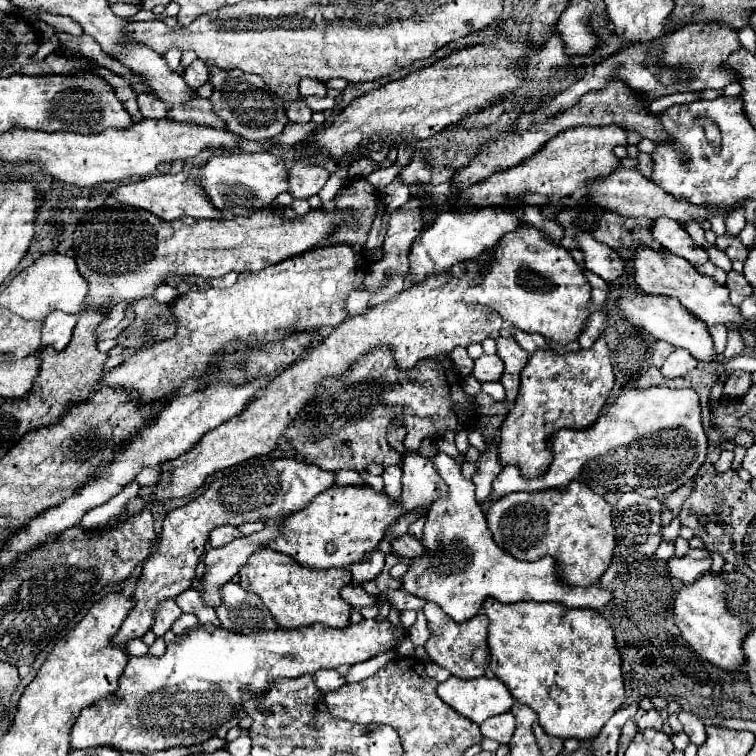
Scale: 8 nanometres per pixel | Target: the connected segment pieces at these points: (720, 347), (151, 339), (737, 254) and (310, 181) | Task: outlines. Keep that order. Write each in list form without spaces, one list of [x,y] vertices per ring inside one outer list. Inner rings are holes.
[[[709,327],[709,335],[713,337],[715,351],[721,355],[725,351],[725,345],[727,345],[727,329],[725,327]]]
[[[153,297],[135,301],[127,307],[133,311],[135,319],[129,327],[125,327],[117,335],[117,345],[127,349],[141,349],[149,343],[159,343],[169,339],[175,333],[175,319],[171,313],[171,305],[161,305]]]
[[[721,235],[721,237],[717,237],[715,247],[717,247],[717,249],[723,249],[731,261],[733,261],[733,259],[739,259],[739,261],[745,261],[745,259],[747,259],[747,247],[741,243],[739,237]]]
[[[295,161],[295,165],[289,169],[289,193],[307,199],[309,195],[319,193],[327,179],[329,171],[325,167]]]

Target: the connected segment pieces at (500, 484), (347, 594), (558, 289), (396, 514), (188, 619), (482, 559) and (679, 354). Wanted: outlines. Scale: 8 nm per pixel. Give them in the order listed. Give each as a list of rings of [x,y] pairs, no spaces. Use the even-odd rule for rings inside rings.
[[[651,387],[651,389],[645,389],[645,391],[637,391],[637,389],[623,391],[623,393],[617,397],[617,401],[615,401],[613,405],[607,407],[607,413],[603,413],[603,415],[601,415],[601,417],[599,417],[591,427],[587,427],[587,429],[559,429],[559,431],[555,431],[555,433],[549,437],[547,447],[549,447],[549,451],[553,453],[553,461],[551,461],[551,465],[547,467],[547,471],[545,471],[543,475],[539,475],[539,477],[531,477],[531,479],[529,479],[529,477],[523,477],[523,475],[521,475],[521,471],[519,471],[517,465],[505,465],[505,467],[501,469],[501,473],[495,477],[495,481],[493,481],[493,495],[489,497],[487,503],[495,501],[495,499],[501,499],[501,497],[505,497],[505,495],[509,495],[509,493],[513,493],[513,491],[565,489],[571,481],[579,481],[579,483],[587,485],[591,491],[601,493],[601,495],[605,495],[605,493],[619,493],[619,495],[623,495],[623,493],[627,493],[627,491],[637,491],[637,493],[643,495],[643,497],[661,497],[661,495],[665,495],[665,493],[675,491],[679,485],[685,485],[687,481],[691,481],[693,475],[697,473],[697,469],[701,467],[701,463],[705,461],[705,453],[707,453],[707,437],[705,437],[705,431],[703,431],[703,425],[701,425],[699,395],[697,395],[693,389],[679,389],[679,391],[673,391],[673,389],[667,389],[667,387]]]
[[[347,585],[343,591],[341,591],[343,599],[353,605],[355,609],[361,609],[361,607],[373,607],[375,605],[375,597],[365,593],[361,587],[353,587],[353,585]]]
[[[519,223],[519,227],[511,233],[505,233],[495,251],[493,259],[489,261],[487,269],[481,271],[477,285],[471,285],[465,289],[463,299],[469,303],[479,303],[495,309],[507,323],[513,327],[527,331],[527,333],[541,333],[543,337],[549,337],[557,343],[575,341],[583,329],[585,319],[589,317],[589,299],[591,299],[591,287],[583,275],[583,269],[575,263],[571,253],[555,243],[549,243],[545,239],[545,233],[529,223]]]
[[[333,485],[329,491],[317,495],[309,507],[289,515],[283,521],[283,535],[269,547],[287,553],[303,567],[349,567],[371,555],[387,535],[387,529],[393,527],[403,515],[405,511],[401,503],[387,497],[383,491],[375,491],[369,485]]]
[[[183,613],[183,615],[173,623],[171,631],[173,631],[175,635],[181,635],[181,633],[185,633],[187,629],[193,629],[193,627],[197,627],[197,625],[199,625],[199,621],[197,621],[197,617],[195,617],[195,615]]]
[[[437,453],[433,457],[439,475],[447,483],[447,497],[437,499],[425,523],[425,553],[415,559],[409,571],[401,577],[403,589],[425,599],[437,603],[453,621],[461,623],[479,613],[483,601],[487,597],[495,597],[497,601],[509,605],[519,601],[535,601],[535,603],[559,603],[565,609],[605,609],[613,595],[611,591],[589,585],[589,587],[571,587],[563,583],[559,575],[559,563],[553,557],[541,557],[533,563],[517,561],[509,553],[505,553],[491,537],[487,527],[487,519],[483,509],[477,505],[475,487],[469,479],[461,475],[461,465],[445,455]]]
[[[675,349],[663,363],[661,367],[661,375],[667,379],[675,379],[675,377],[683,377],[685,373],[689,373],[691,369],[697,367],[697,359],[693,359],[689,355],[689,351],[685,349]]]

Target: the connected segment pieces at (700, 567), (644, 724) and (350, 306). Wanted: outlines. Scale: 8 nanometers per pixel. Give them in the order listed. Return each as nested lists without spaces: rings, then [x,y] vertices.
[[[689,549],[685,557],[671,557],[667,561],[669,575],[685,585],[695,583],[701,575],[711,571],[711,557],[707,549]]]
[[[651,709],[651,711],[647,711],[647,713],[637,721],[637,727],[639,727],[639,729],[647,729],[647,727],[661,729],[661,727],[663,727],[663,719],[661,719],[659,711]]]
[[[359,287],[359,289],[353,289],[353,291],[349,291],[349,295],[347,295],[347,299],[343,301],[343,307],[345,307],[345,311],[347,311],[347,315],[349,317],[355,317],[355,315],[363,315],[369,307],[371,307],[371,297],[373,297],[375,293],[371,291],[371,289],[367,289],[367,287]]]

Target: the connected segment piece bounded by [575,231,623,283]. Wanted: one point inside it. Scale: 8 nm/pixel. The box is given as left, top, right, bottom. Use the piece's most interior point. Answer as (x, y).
(600, 258)

